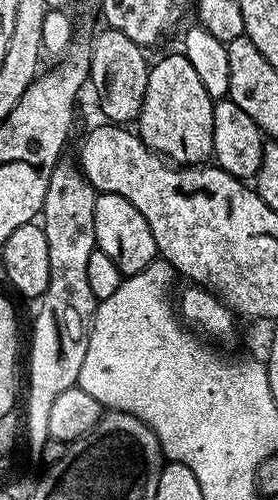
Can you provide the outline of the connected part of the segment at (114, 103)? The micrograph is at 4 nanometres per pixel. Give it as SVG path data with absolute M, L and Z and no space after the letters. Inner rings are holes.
M106 26L104 30L98 30L93 37L89 70L91 91L93 87L97 94L97 103L108 122L114 125L129 125L141 112L151 63L150 60L145 60L146 52L143 48L131 41L127 33L119 33L119 29L111 26Z

